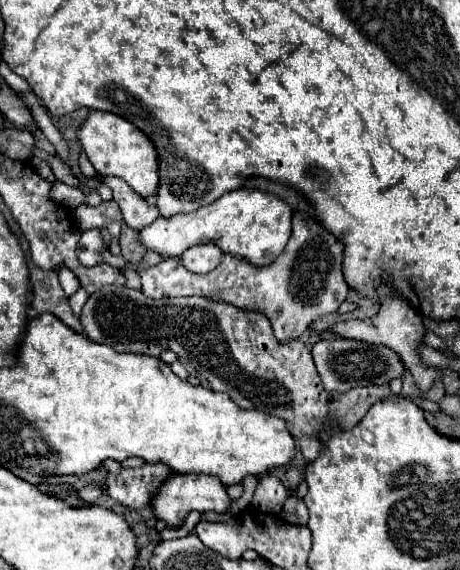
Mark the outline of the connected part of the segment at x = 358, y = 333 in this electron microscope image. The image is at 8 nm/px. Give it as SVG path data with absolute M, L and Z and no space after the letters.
M381 283L381 291L379 291L379 297L381 297L381 311L369 319L369 321L341 321L341 323L335 323L331 325L327 331L333 333L335 337L341 337L341 339L357 339L357 341L365 341L365 343L375 343L375 345L385 345L393 351L399 351L399 357L403 359L405 367L411 369L413 377L415 377L415 383L425 391L425 389L431 389L433 381L435 381L435 371L431 367L425 367L421 361L419 361L419 355L417 355L417 345L421 343L421 337L423 337L423 321L421 321L421 315L403 299L395 299L395 293L389 291L391 287L387 287L385 283Z

